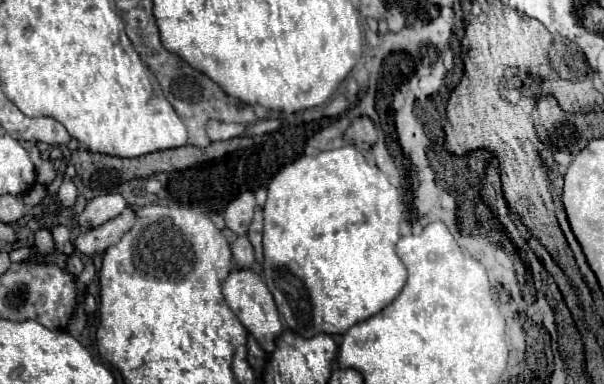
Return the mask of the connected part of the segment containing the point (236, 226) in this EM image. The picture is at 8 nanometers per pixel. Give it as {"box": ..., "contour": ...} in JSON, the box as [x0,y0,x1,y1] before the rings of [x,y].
{"box":[225,192,255,236],"contour":[[[241,192],[227,208],[225,208],[225,224],[237,236],[247,236],[255,212],[255,196],[253,192]]]}

